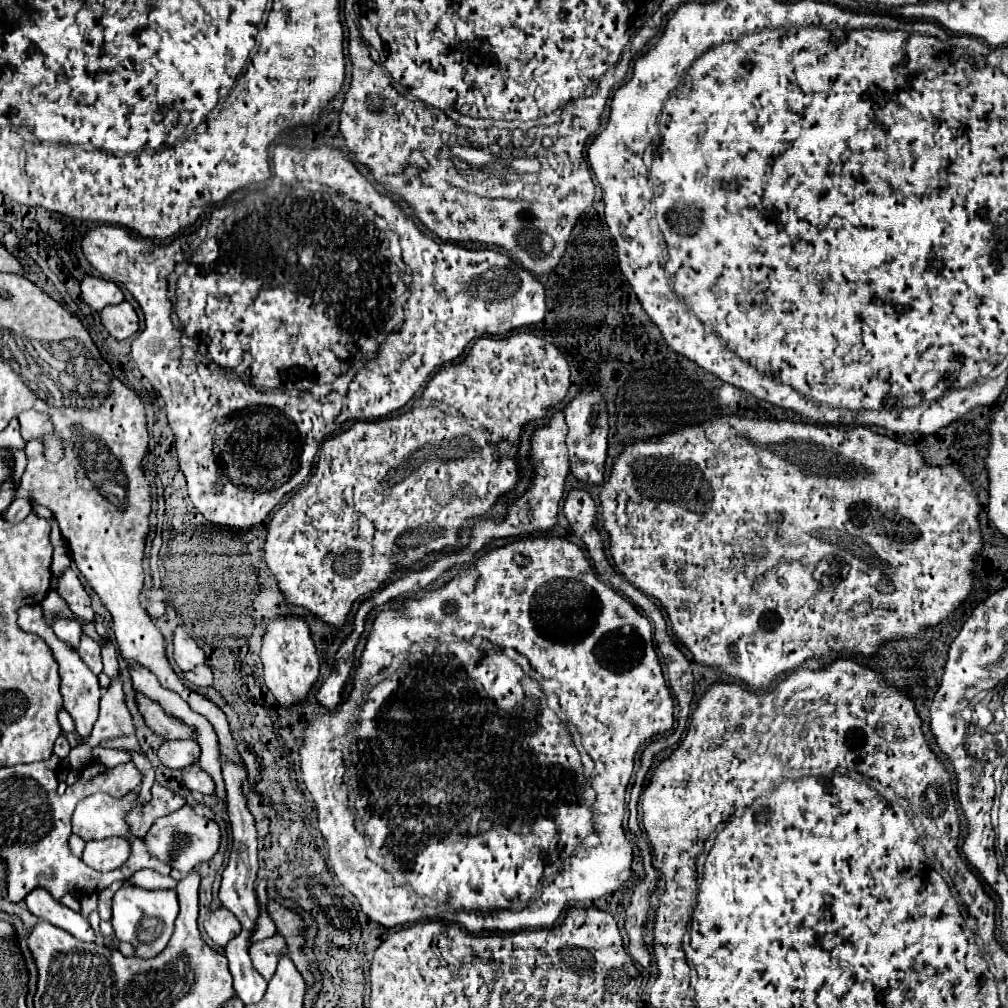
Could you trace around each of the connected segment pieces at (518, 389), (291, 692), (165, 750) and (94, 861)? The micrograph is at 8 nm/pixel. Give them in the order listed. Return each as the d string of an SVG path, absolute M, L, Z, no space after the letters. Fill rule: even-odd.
M512 334L510 338L504 338L504 340L480 338L462 362L442 368L428 382L424 394L414 400L414 404L408 412L394 416L394 418L356 422L350 430L326 440L322 444L322 450L318 456L316 474L310 476L310 480L298 492L294 492L294 496L272 516L272 520L268 524L268 538L266 538L266 548L264 548L266 564L272 570L272 574L276 576L278 588L284 594L286 604L304 608L304 610L312 612L316 618L320 618L322 622L326 622L334 628L342 628L352 610L352 604L356 600L368 598L372 592L376 592L382 586L382 582L396 568L400 568L400 566L410 568L414 564L420 564L428 554L452 550L456 546L456 540L460 538L460 530L466 520L486 516L504 494L514 490L518 474L520 474L518 446L520 446L520 434L522 434L524 426L534 420L546 418L546 414L554 406L564 402L568 388L570 388L570 368L568 368L566 358L560 354L560 350L554 344L544 342L542 338L538 338L534 334Z
M278 618L274 622L268 622L260 656L264 664L264 682L274 698L284 708L304 704L320 676L320 662L306 622L302 618Z
M170 740L158 750L160 762L170 770L182 770L188 764L198 762L200 746L194 740Z
M114 836L88 842L82 860L96 870L116 870L128 860L128 856L130 856L130 840Z

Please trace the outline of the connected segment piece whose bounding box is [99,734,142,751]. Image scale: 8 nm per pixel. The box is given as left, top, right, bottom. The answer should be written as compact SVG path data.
M130 735L128 737L117 738L113 740L103 740L100 745L103 748L114 748L118 750L137 750L142 751L136 736Z

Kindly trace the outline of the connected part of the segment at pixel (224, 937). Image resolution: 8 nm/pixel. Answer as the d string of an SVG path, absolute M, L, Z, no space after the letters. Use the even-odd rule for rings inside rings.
M218 908L210 912L208 918L204 920L204 928L210 940L218 946L226 946L236 934L240 934L240 922L226 908Z

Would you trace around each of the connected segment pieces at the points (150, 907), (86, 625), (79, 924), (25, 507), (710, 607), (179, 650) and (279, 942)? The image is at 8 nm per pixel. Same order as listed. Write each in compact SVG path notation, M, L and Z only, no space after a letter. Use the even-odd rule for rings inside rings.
M136 884L122 886L112 898L112 926L118 940L128 940L136 948L136 956L154 958L158 956L174 930L178 916L178 898L174 890L144 890Z
M70 568L64 570L64 574L60 574L56 592L58 592L58 596L62 596L66 600L72 614L82 618L82 634L90 636L100 646L104 646L102 636L94 630L94 612L92 612L92 606L90 606L90 596L86 594L86 590L84 590L84 586L78 578L78 572L70 570Z
M44 888L32 890L24 898L24 904L28 906L28 910L34 916L38 916L38 918L42 918L42 920L46 920L46 922L70 932L72 936L82 938L84 942L94 942L96 940L96 934L90 928L88 920L80 912L74 912L68 906L60 904L58 900L54 900Z
M16 496L12 500L12 504L8 506L4 518L10 520L10 522L22 522L32 510L32 504L30 504L30 498L28 496Z
M720 416L702 426L672 430L654 440L638 440L632 450L624 450L616 458L606 482L602 484L600 500L602 524L612 538L610 552L616 568L638 590L662 602L674 634L692 652L696 664L722 668L730 678L756 690L768 688L778 676L776 672L796 670L806 658L828 652L850 652L868 658L876 654L886 640L896 636L912 636L924 628L936 626L940 620L948 618L972 592L974 558L982 548L978 494L962 472L956 466L928 466L914 444L902 444L864 426L843 430L834 426ZM766 542L776 542L778 551L770 549L770 546L768 550ZM880 582L894 584L894 592L880 592Z
M178 628L174 634L174 660L182 672L190 672L196 666L206 664L204 650L182 628Z
M280 934L272 936L272 938L266 938L262 942L256 942L252 944L250 948L250 956L252 956L252 962L256 966L256 970L266 978L270 980L272 974L276 972L276 964L280 960L280 956L284 956L284 948L286 948L286 942L282 940Z

